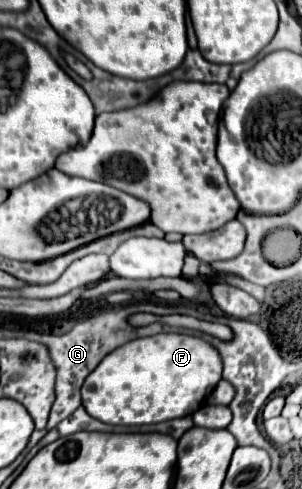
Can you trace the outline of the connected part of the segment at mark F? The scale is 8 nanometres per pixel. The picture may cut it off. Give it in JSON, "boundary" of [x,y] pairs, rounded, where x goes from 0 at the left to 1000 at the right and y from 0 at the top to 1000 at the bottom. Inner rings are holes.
{"boundary":[[[609,683],[450,691],[344,732],[305,773],[278,777],[272,830],[305,855],[371,871],[523,867],[649,843],[728,773],[728,724],[669,691]]]}

